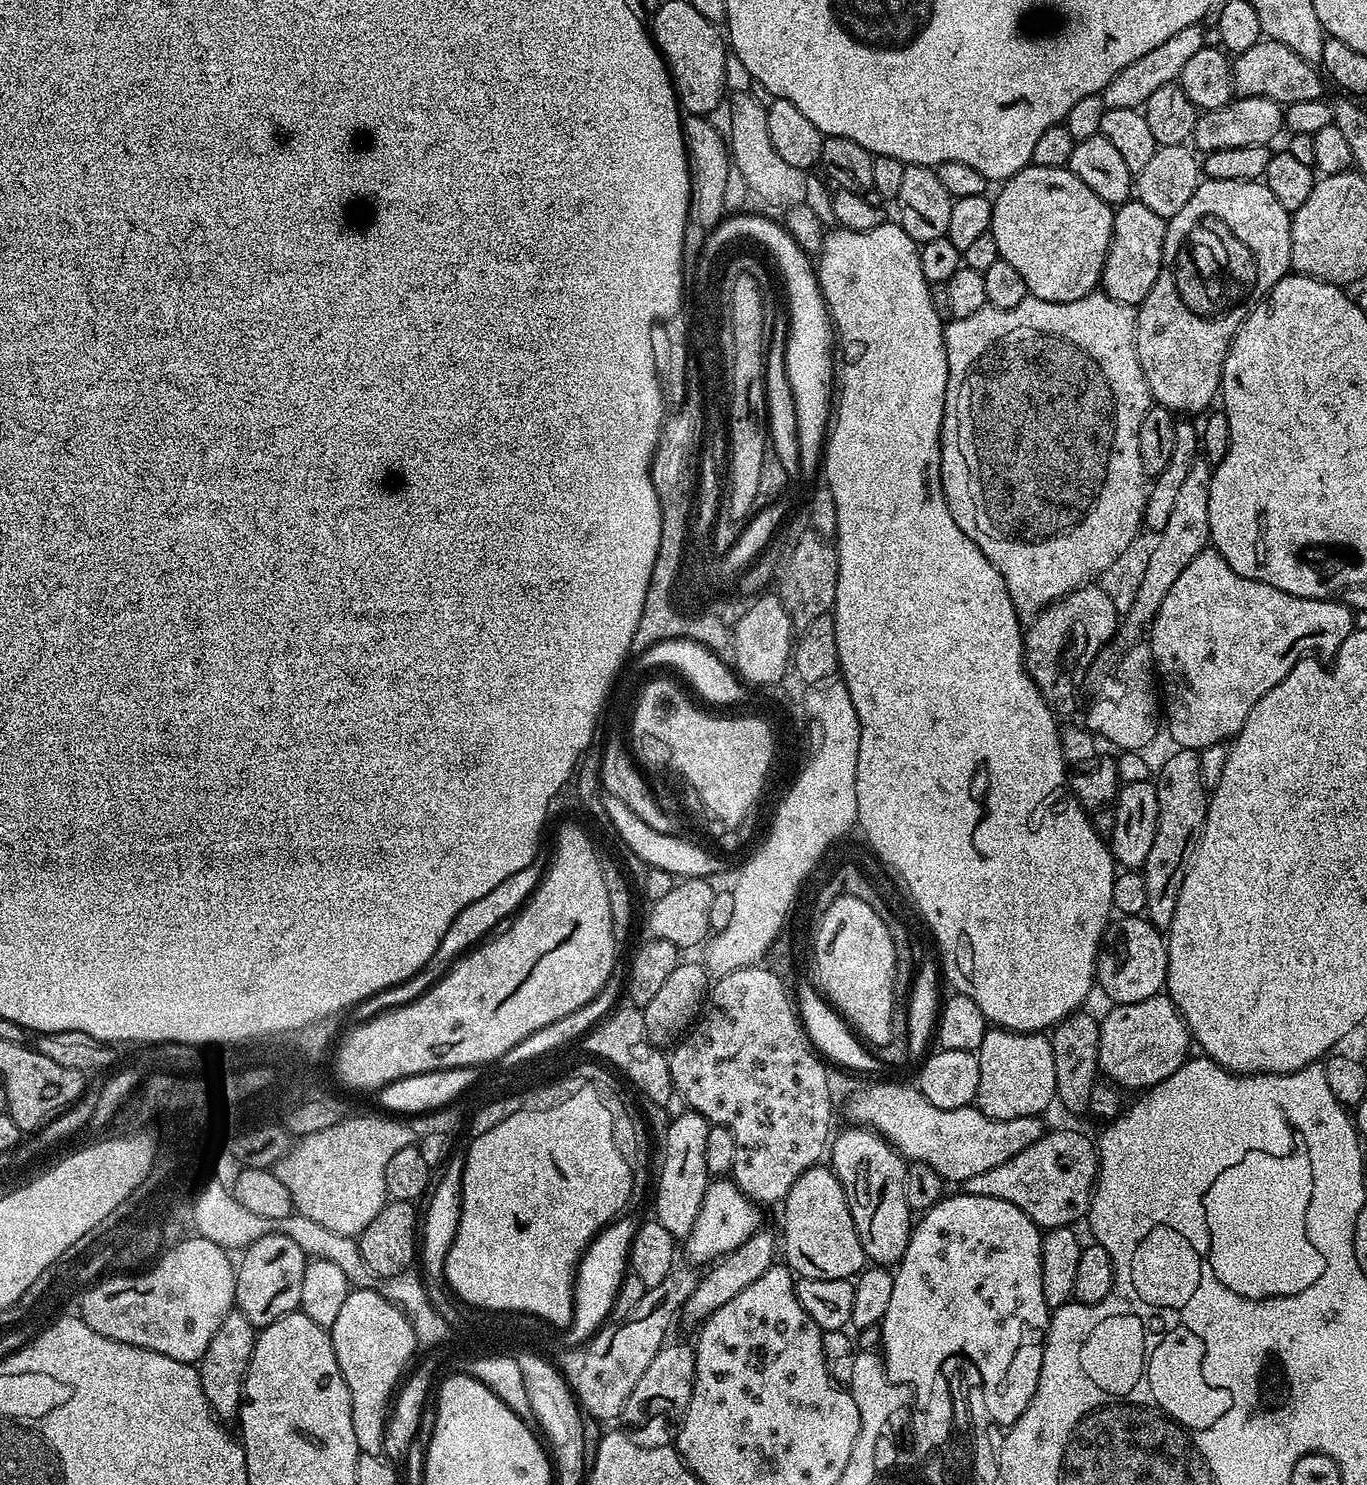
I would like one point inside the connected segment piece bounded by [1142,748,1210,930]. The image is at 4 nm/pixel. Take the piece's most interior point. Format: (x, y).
(1183, 800)

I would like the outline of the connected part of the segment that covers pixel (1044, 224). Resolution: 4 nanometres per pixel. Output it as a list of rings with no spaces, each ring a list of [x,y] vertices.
[[[1032,164],[1023,168],[1018,174],[1011,176],[1008,180],[1003,181],[999,188],[1000,193],[994,196],[992,200],[992,226],[990,231],[994,242],[998,242],[998,254],[1001,260],[1010,262],[1010,266],[1014,266],[1014,270],[1018,270],[1018,274],[1022,274],[1022,282],[1026,282],[1029,293],[1037,300],[1057,304],[1058,302],[1078,302],[1078,298],[1086,298],[1091,292],[1097,291],[1101,287],[1100,275],[1108,257],[1108,247],[1112,241],[1113,205],[1107,204],[1102,198],[1098,198],[1098,194],[1094,194],[1094,190],[1090,190],[1090,186],[1086,186],[1086,182],[1082,182],[1082,178],[1075,176],[1067,166],[1047,168],[1046,166]]]

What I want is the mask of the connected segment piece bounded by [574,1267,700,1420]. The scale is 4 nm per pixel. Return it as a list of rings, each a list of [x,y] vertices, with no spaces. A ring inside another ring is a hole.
[[[674,1268],[658,1286],[645,1289],[641,1301],[626,1318],[605,1325],[587,1341],[580,1373],[574,1379],[574,1391],[581,1409],[591,1419],[592,1416],[596,1420],[617,1419],[623,1413],[630,1391],[653,1361],[657,1350],[664,1346],[675,1314],[677,1317],[686,1299],[694,1292],[700,1276],[695,1269],[688,1268]]]

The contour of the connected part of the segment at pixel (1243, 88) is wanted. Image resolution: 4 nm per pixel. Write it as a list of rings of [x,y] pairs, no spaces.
[[[1262,38],[1250,50],[1242,50],[1231,61],[1232,82],[1240,96],[1265,96],[1281,106],[1294,102],[1319,100],[1325,95],[1325,77],[1317,65],[1306,62],[1290,50],[1290,46],[1282,46],[1282,42]]]

